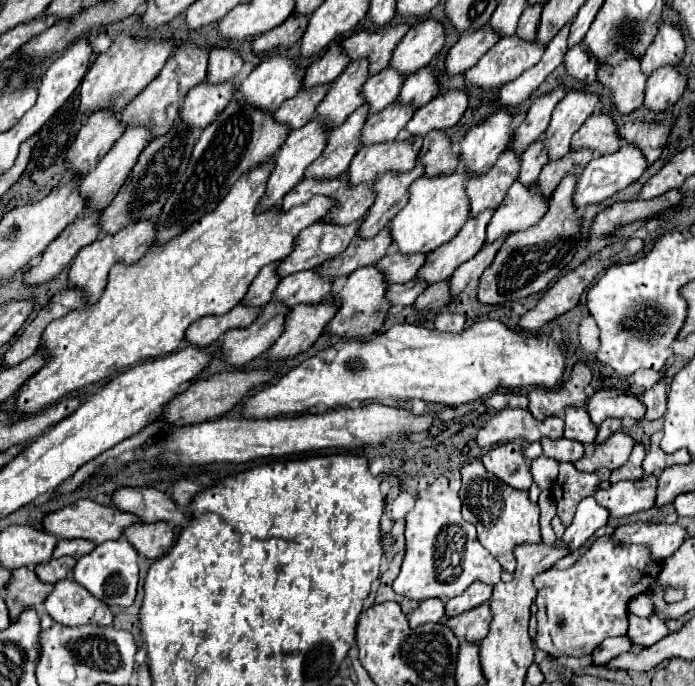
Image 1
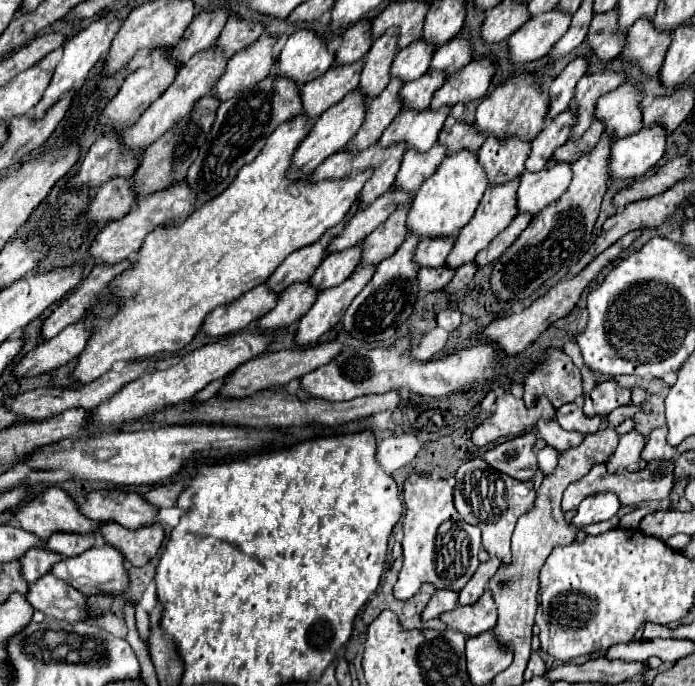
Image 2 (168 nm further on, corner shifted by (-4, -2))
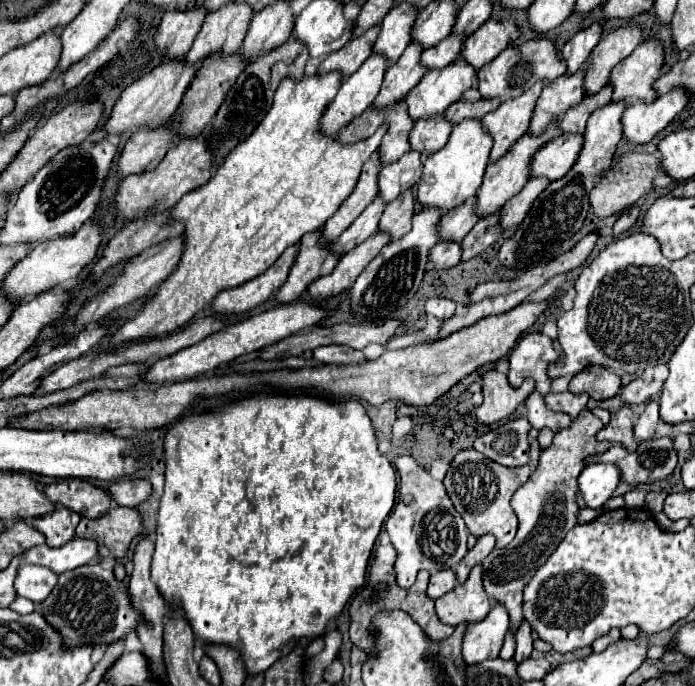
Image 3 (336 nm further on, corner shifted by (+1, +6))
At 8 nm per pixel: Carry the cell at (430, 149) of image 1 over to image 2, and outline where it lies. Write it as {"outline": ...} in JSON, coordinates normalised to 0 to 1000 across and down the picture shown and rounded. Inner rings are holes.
{"outline":[[[653,178],[647,187],[639,187],[630,201],[630,207],[645,216],[645,222],[659,222],[665,216],[688,222],[696,204],[699,198],[691,198],[691,192],[685,192],[685,184],[676,184],[671,178]]]}

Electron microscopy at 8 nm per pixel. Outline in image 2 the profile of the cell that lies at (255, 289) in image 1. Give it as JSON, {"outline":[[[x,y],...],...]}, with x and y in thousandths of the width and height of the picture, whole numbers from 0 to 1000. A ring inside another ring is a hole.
{"outline":[[[512,292],[512,297],[504,303],[501,315],[492,321],[492,327],[478,329],[458,353],[432,362],[429,367],[420,367],[400,391],[397,397],[383,408],[383,414],[394,423],[394,426],[409,426],[417,414],[423,411],[443,411],[449,405],[449,397],[463,385],[463,379],[469,376],[469,364],[475,356],[475,347],[483,344],[483,338],[489,338],[489,332],[495,332],[495,327],[518,306],[518,294]]]}

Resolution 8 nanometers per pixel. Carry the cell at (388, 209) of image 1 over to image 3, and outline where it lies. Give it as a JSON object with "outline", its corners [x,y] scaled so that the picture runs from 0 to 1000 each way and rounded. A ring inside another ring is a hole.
{"outline":[[[626,169],[626,175],[606,175],[594,184],[591,195],[588,195],[588,210],[591,219],[617,227],[629,219],[635,219],[649,195],[649,181],[643,181],[643,175],[637,175],[637,169]]]}

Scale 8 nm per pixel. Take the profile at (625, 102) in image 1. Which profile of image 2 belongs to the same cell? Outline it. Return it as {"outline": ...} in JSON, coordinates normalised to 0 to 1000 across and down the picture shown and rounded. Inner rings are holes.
{"outline":[[[915,29],[904,44],[904,61],[895,79],[912,87],[932,111],[941,111],[953,99],[964,58],[964,47],[944,47],[938,29]]]}

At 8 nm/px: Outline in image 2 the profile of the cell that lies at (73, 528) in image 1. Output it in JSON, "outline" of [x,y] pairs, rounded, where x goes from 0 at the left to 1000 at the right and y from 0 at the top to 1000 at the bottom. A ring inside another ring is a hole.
{"outline":[[[69,708],[52,726],[32,735],[20,752],[29,770],[60,787],[69,787],[78,776],[138,776],[144,767],[144,761],[118,752],[112,735],[86,708]]]}

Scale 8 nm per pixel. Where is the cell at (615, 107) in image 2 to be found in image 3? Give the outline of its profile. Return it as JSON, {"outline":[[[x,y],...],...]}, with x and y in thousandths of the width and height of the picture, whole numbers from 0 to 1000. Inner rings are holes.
{"outline":[[[948,58],[925,61],[914,70],[896,93],[876,111],[876,122],[882,125],[882,149],[928,149],[937,152],[942,146],[940,120],[948,114],[948,99],[954,93],[954,67]]]}

